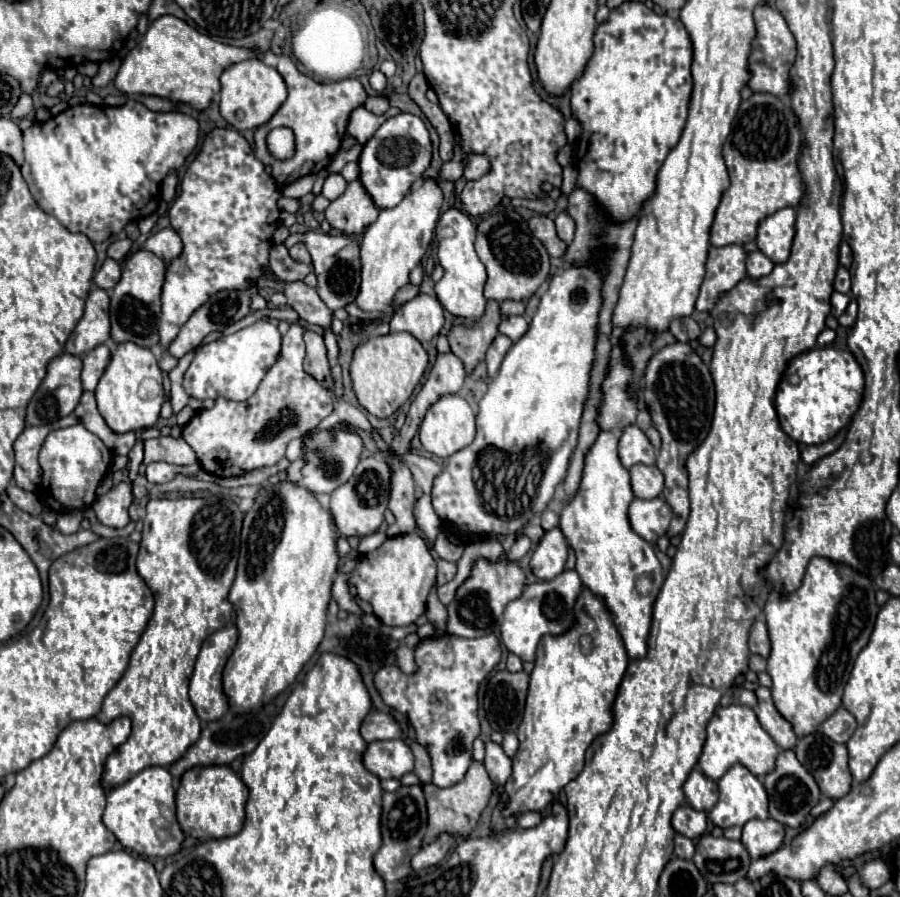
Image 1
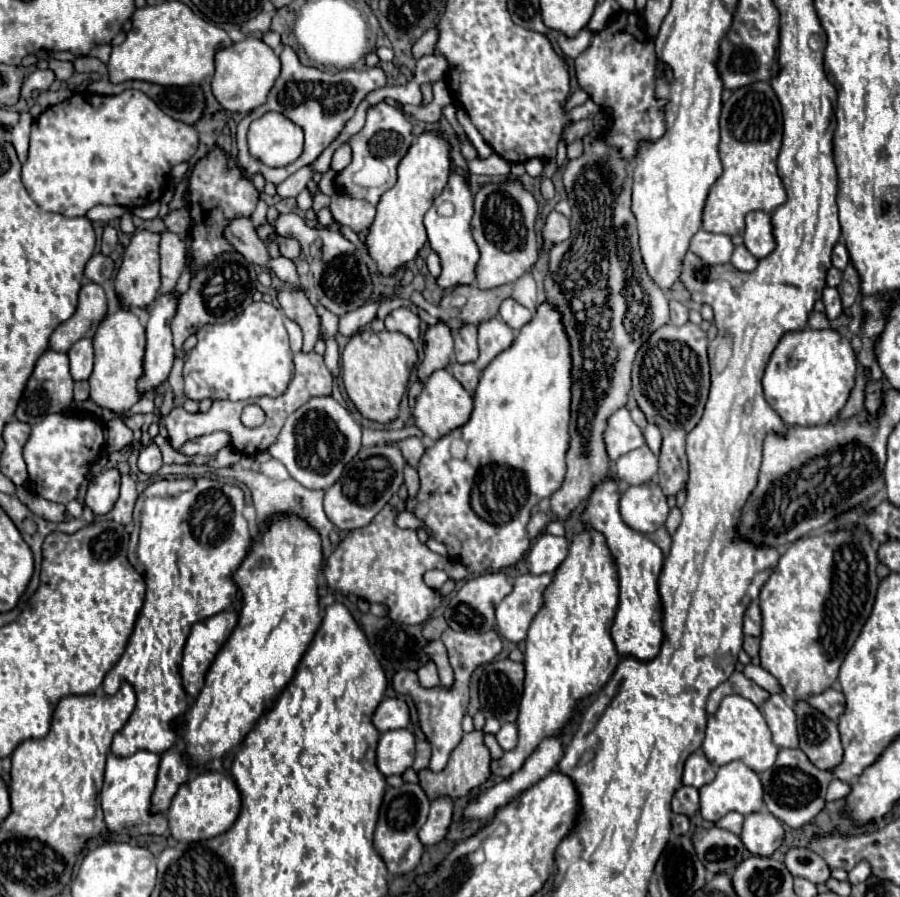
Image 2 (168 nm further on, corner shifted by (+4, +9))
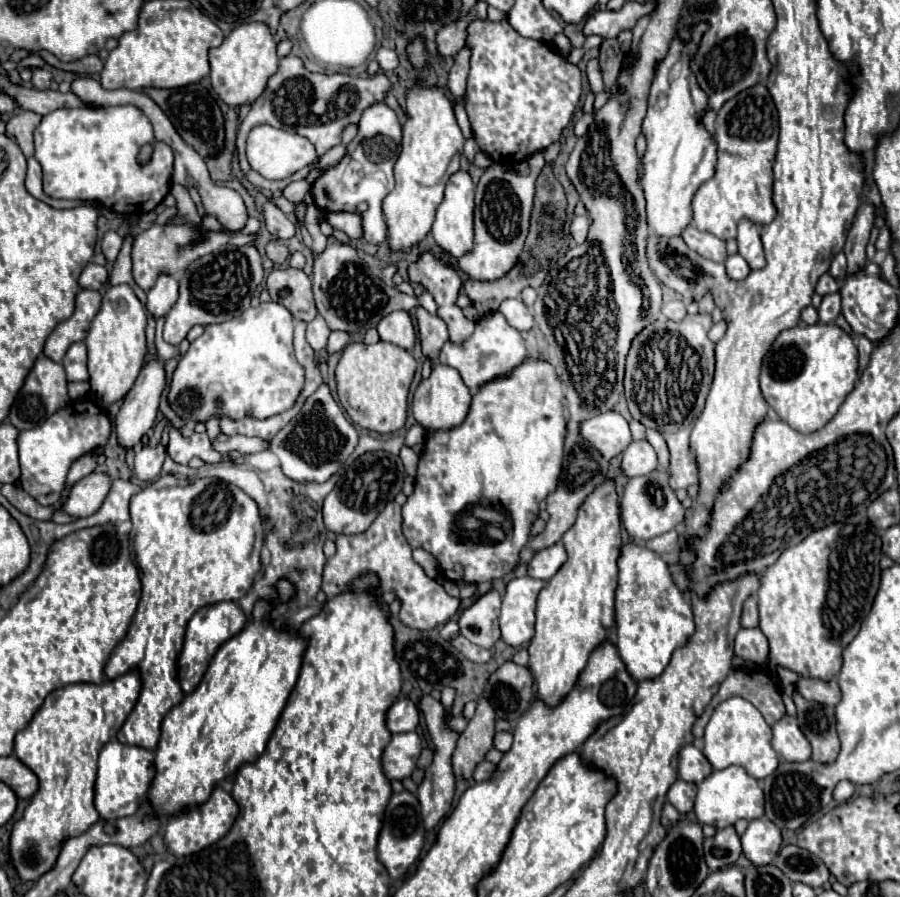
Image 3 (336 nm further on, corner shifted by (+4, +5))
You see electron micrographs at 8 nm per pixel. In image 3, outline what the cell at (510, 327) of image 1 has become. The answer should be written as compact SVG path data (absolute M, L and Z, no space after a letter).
M520 298L514 300L504 300L500 304L500 312L504 314L506 322L516 328L516 330L530 330L534 326L534 318L530 314L530 310L526 308L526 304Z

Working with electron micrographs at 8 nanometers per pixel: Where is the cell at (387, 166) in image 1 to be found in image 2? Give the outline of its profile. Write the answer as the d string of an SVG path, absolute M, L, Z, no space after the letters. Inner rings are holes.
M378 102L376 106L368 108L364 128L350 138L352 162L350 162L342 172L336 174L336 178L334 178L336 188L342 190L342 192L346 192L346 194L350 194L352 198L364 198L364 200L368 200L370 204L376 204L376 202L380 200L380 196L382 196L388 188L392 188L392 186L396 184L396 166L398 166L398 162L402 160L402 156L406 154L406 150L410 148L412 140L414 140L414 138L412 138L412 124L406 120L406 116L404 116L400 110L396 110L394 106L390 106L390 104L386 104L386 102ZM368 156L374 156L376 160L380 160L382 164L386 164L388 174L390 174L384 184L374 186L374 188L362 188L362 186L358 186L358 184L352 180L352 176L364 166L364 160L366 160Z

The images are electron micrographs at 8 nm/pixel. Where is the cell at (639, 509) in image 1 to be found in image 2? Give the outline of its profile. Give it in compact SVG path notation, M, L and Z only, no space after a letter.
M650 480L638 486L628 486L620 496L620 516L636 532L650 534L664 526L668 504L662 488Z

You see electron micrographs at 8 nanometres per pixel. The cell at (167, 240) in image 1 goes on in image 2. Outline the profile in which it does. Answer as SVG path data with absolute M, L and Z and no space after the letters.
M164 230L162 242L160 242L160 276L162 284L158 288L158 296L170 294L176 288L176 282L184 270L186 264L186 242L182 236Z

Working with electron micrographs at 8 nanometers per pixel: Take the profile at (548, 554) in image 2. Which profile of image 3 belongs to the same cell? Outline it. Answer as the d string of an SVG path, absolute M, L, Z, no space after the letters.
M558 542L534 554L534 558L528 564L528 576L538 580L550 580L564 562L566 562L566 548L562 546L562 542Z

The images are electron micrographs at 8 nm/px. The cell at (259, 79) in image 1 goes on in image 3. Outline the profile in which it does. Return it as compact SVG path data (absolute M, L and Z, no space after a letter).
M262 22L242 24L224 38L222 46L210 50L212 88L228 106L238 108L244 104L252 104L262 96L266 82L278 70L278 60L280 58L276 54L276 42L268 26Z

